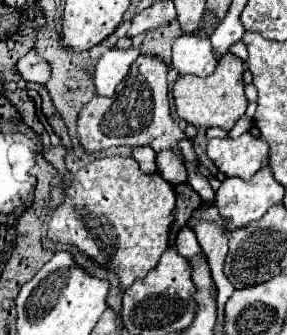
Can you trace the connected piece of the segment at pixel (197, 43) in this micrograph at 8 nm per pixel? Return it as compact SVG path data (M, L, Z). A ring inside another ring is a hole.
M183 34L173 44L173 68L181 76L209 76L219 64L219 56L215 54L209 38L199 38L193 34Z

